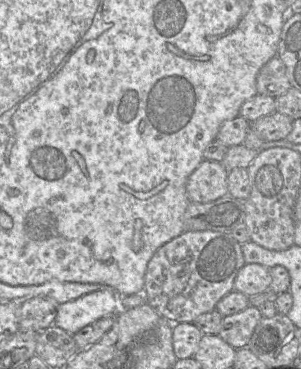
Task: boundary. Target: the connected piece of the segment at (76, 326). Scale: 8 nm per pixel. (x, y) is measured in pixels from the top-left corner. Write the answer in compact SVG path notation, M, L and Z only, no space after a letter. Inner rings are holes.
M99 290L59 304L53 325L74 335L97 320L116 314L119 309L116 292Z

